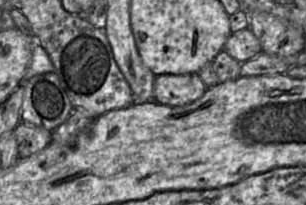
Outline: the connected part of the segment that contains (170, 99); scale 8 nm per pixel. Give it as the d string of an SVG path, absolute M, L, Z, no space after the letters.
M198 73L162 74L155 77L153 97L163 105L184 106L198 100L206 90Z

